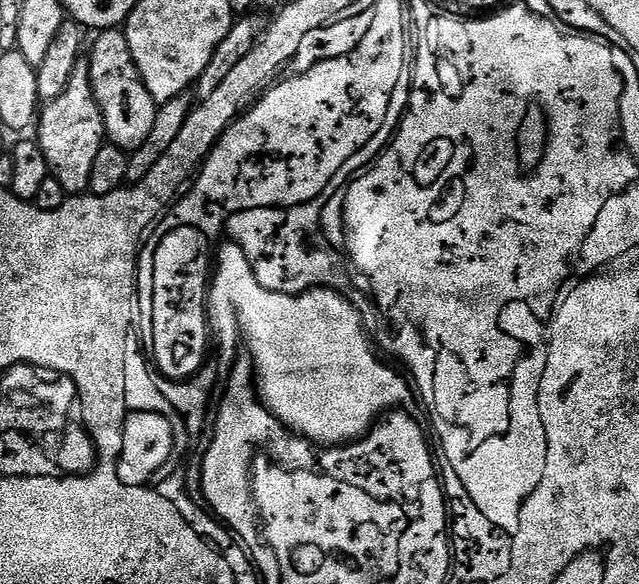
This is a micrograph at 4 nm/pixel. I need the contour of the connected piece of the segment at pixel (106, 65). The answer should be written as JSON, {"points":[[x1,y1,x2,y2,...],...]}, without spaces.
{"points":[[120,28,107,29,96,34,93,50,88,50,87,64,93,94,105,120,105,136,112,144,132,151,147,143,151,127,155,127,155,115,159,102,147,91,139,75,139,67,127,47,127,39]]}

